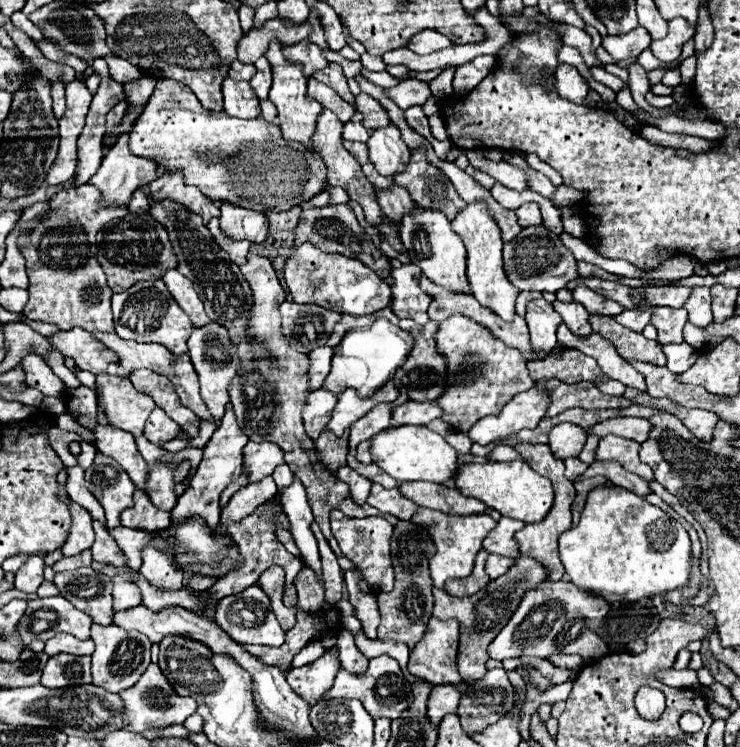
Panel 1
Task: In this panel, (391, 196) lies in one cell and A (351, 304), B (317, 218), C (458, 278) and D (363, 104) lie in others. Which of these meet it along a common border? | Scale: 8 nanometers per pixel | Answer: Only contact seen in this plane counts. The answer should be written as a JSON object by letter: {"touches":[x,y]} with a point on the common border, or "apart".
{"A":"apart","B":"apart","C":{"touches":[404,215]},"D":"apart"}

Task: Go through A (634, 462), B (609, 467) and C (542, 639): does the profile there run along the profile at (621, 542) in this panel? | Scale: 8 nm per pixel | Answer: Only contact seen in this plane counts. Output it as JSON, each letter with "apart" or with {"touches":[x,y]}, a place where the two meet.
{"A":"apart","B":{"touches":[627,489]},"C":{"touches":[588,591]}}

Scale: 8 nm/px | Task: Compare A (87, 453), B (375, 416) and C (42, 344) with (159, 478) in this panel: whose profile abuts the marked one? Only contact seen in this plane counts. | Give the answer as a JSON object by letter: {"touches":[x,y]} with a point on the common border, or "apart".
{"A":"apart","B":"apart","C":"apart"}

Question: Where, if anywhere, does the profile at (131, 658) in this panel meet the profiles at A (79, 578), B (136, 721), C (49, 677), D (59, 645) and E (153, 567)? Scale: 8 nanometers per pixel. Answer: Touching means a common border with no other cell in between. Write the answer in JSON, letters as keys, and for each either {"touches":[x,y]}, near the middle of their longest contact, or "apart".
{"A":{"touches":[103,624]},"B":{"touches":[136,681]},"C":{"touches":[90,670]},"D":{"touches":[93,645]},"E":"apart"}

